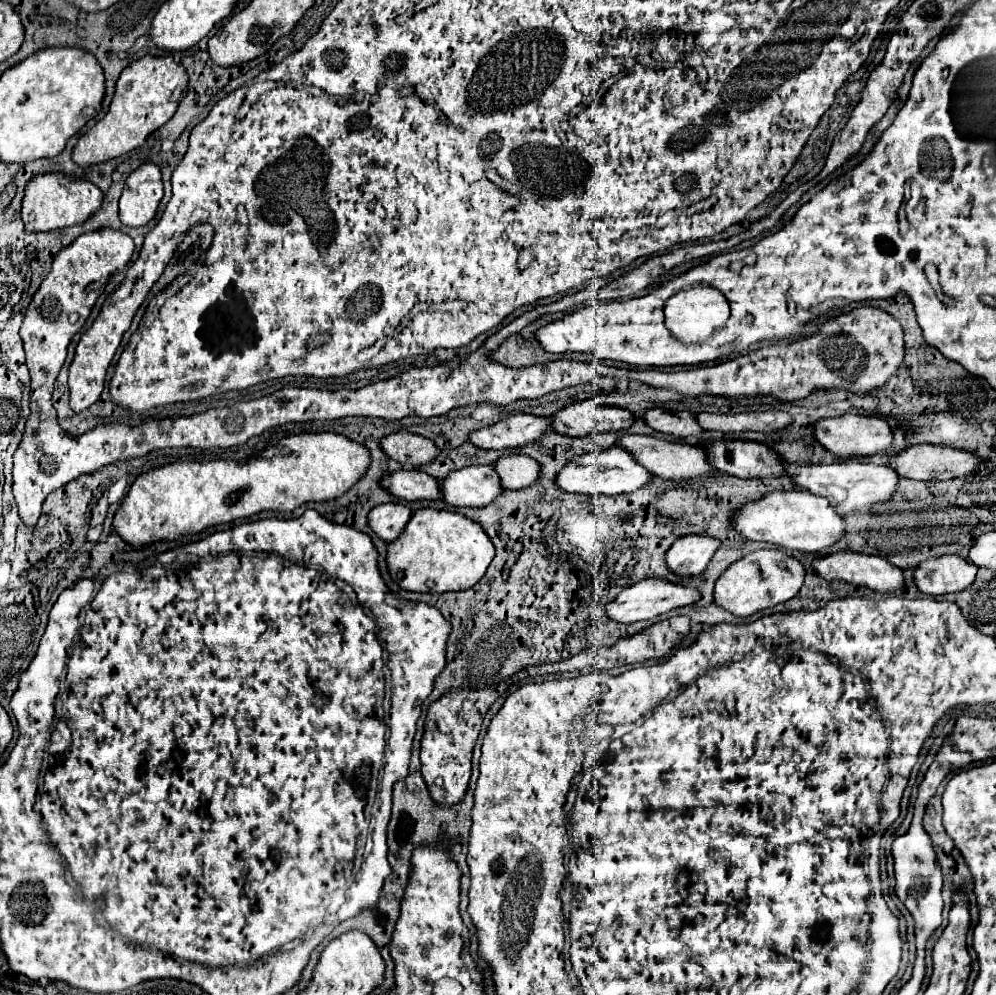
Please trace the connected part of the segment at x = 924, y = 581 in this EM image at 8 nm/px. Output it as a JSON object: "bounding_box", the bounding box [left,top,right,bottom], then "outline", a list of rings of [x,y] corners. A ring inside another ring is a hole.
{"bounding_box":[914,555,978,597],"outline":[[[944,555],[922,561],[914,573],[916,587],[930,597],[960,593],[974,583],[978,567],[960,555]]]}

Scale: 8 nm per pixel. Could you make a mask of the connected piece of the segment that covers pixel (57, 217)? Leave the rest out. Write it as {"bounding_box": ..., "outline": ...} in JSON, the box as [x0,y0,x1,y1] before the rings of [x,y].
{"bounding_box":[22,173,104,233],"outline":[[[64,173],[36,175],[26,185],[26,195],[22,201],[24,227],[32,233],[32,231],[52,231],[60,227],[80,225],[102,205],[102,197],[104,197],[102,191],[84,179],[76,179]]]}

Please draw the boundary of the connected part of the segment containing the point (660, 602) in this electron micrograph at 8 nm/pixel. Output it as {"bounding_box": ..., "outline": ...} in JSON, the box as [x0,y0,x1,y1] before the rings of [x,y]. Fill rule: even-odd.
{"bounding_box":[604,577,702,623],"outline":[[[650,577],[650,579],[638,581],[638,583],[630,585],[630,587],[626,587],[614,601],[610,601],[604,607],[604,611],[618,623],[634,623],[634,621],[644,621],[644,619],[654,619],[654,617],[666,615],[666,613],[676,611],[680,607],[692,605],[692,603],[696,603],[700,599],[702,599],[702,593],[696,587],[684,587],[684,585],[664,581],[664,579]]]}

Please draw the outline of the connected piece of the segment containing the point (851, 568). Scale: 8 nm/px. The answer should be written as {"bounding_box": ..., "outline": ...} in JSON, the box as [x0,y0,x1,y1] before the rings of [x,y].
{"bounding_box":[814,551,904,595],"outline":[[[838,551],[824,559],[816,559],[814,569],[828,581],[840,579],[868,587],[880,595],[890,595],[904,587],[904,571],[876,555]]]}

